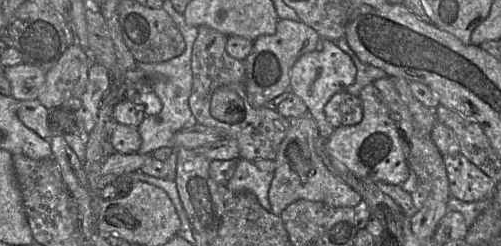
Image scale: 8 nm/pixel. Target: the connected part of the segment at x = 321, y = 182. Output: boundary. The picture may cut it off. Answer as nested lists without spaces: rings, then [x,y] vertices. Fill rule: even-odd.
[[[305,115],[289,119],[289,122],[290,129],[281,142],[274,160],[274,177],[268,192],[271,212],[280,216],[289,204],[298,200],[323,202],[334,207],[357,206],[362,200],[361,196],[332,174],[315,151],[316,140],[320,136],[315,120]]]

